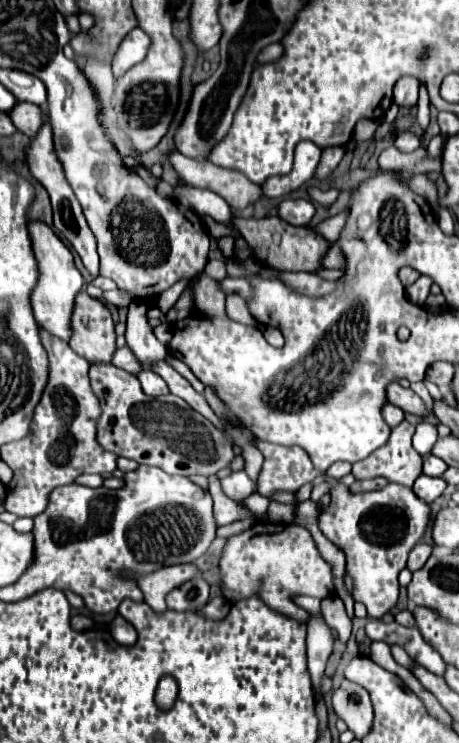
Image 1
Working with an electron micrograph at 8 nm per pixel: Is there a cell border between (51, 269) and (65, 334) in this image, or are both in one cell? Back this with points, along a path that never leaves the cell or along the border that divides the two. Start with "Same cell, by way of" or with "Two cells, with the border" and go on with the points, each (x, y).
Same cell, by way of (61, 284)

